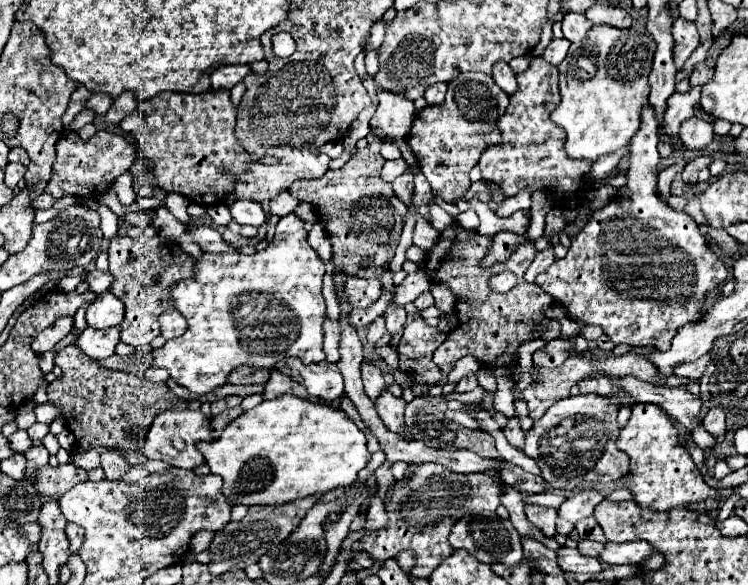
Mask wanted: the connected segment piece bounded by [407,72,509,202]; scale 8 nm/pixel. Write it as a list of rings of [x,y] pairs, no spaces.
[[[465,72],[449,82],[443,104],[427,106],[417,112],[407,144],[411,146],[419,168],[431,184],[433,196],[439,196],[445,202],[457,202],[467,194],[471,186],[469,172],[477,166],[477,158],[485,146],[495,146],[501,142],[497,118],[505,112],[507,104],[509,96],[493,82],[493,78],[481,72]]]

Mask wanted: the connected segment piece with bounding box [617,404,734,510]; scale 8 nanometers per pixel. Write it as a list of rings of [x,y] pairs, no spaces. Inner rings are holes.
[[[633,404],[631,418],[619,434],[617,448],[631,458],[631,486],[633,498],[639,506],[653,510],[669,510],[673,506],[689,506],[708,498],[729,498],[732,488],[715,489],[705,484],[691,454],[679,438],[673,420],[653,404]]]

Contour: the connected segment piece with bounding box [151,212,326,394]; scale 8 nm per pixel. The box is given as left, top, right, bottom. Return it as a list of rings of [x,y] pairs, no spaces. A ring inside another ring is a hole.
[[[295,214],[281,216],[275,238],[263,252],[255,254],[205,254],[195,264],[195,274],[189,280],[171,289],[175,308],[187,318],[187,330],[183,336],[167,340],[165,346],[153,350],[153,366],[169,370],[169,376],[189,388],[193,394],[207,394],[227,382],[227,376],[237,366],[273,368],[287,356],[297,356],[305,364],[326,359],[323,351],[323,322],[325,322],[325,298],[321,294],[325,264],[319,254],[307,243],[305,222]],[[251,294],[269,294],[273,298],[249,298]]]

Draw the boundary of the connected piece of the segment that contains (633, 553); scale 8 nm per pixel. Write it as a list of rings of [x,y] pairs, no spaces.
[[[633,540],[633,542],[621,542],[621,544],[607,542],[599,558],[605,564],[641,564],[651,554],[655,554],[655,548],[649,542]]]

